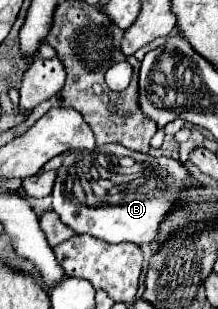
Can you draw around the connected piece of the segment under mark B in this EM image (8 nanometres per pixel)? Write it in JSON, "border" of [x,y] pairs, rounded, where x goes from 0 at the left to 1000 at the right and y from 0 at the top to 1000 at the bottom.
{"border":[[[537,463],[436,476],[427,489],[326,489],[298,502],[261,579],[243,599],[243,683],[271,696],[271,709],[326,735],[353,761],[417,761],[436,773],[491,780],[491,786],[693,786],[720,767],[729,715],[794,676],[794,650],[849,618],[849,592],[867,592],[876,573],[858,547],[766,508],[693,508],[656,502],[601,482],[564,482]]]}

